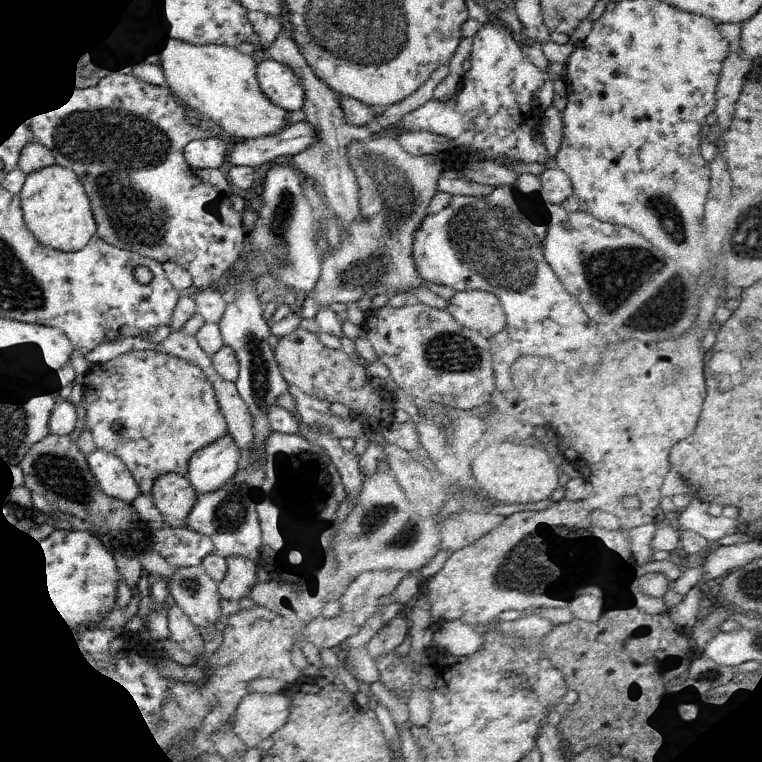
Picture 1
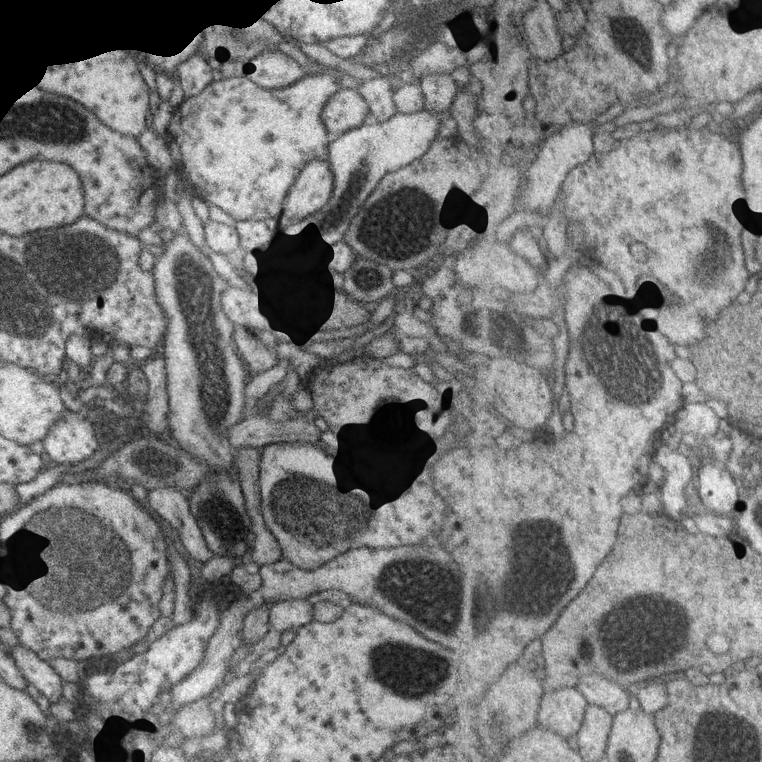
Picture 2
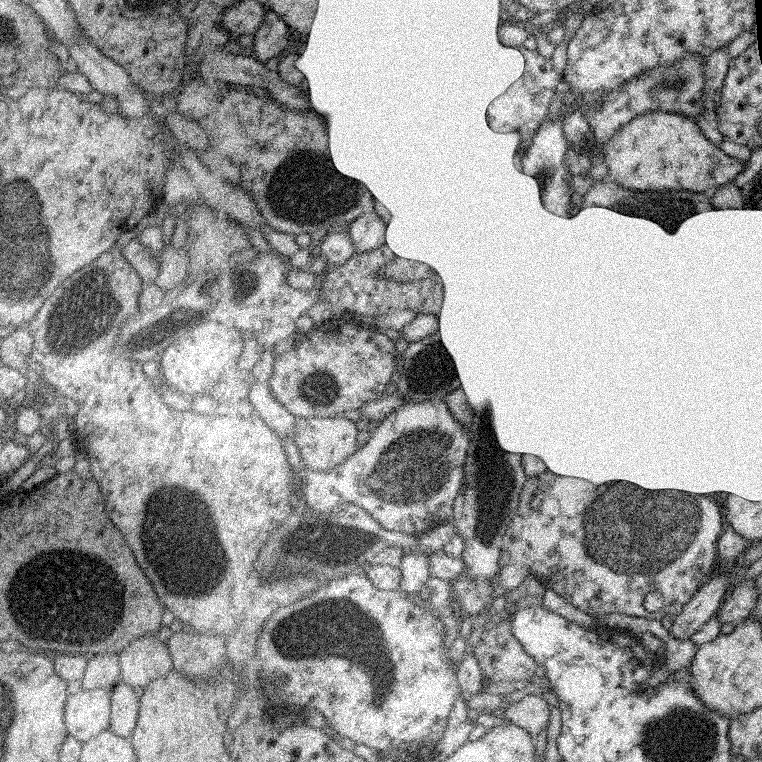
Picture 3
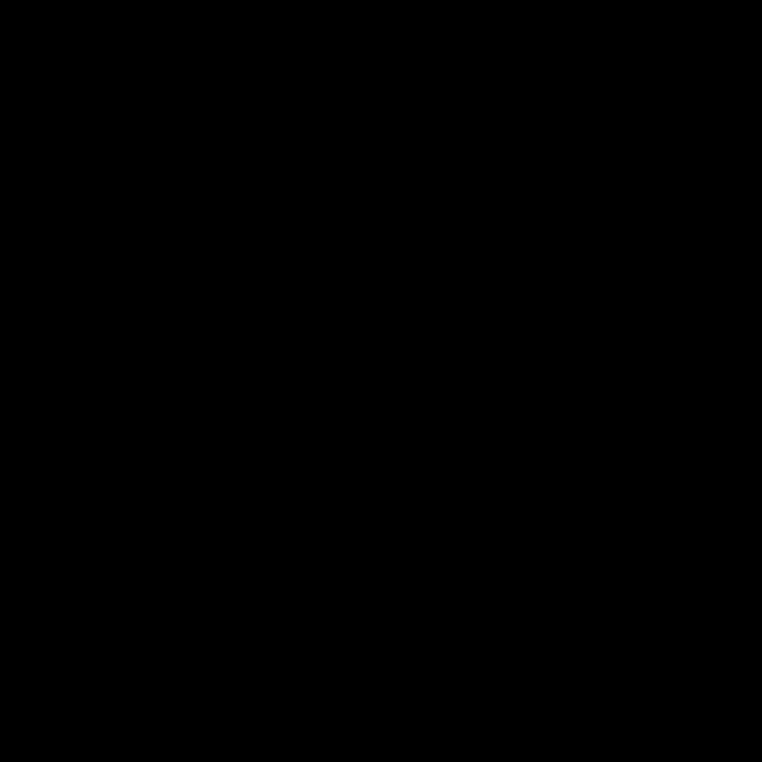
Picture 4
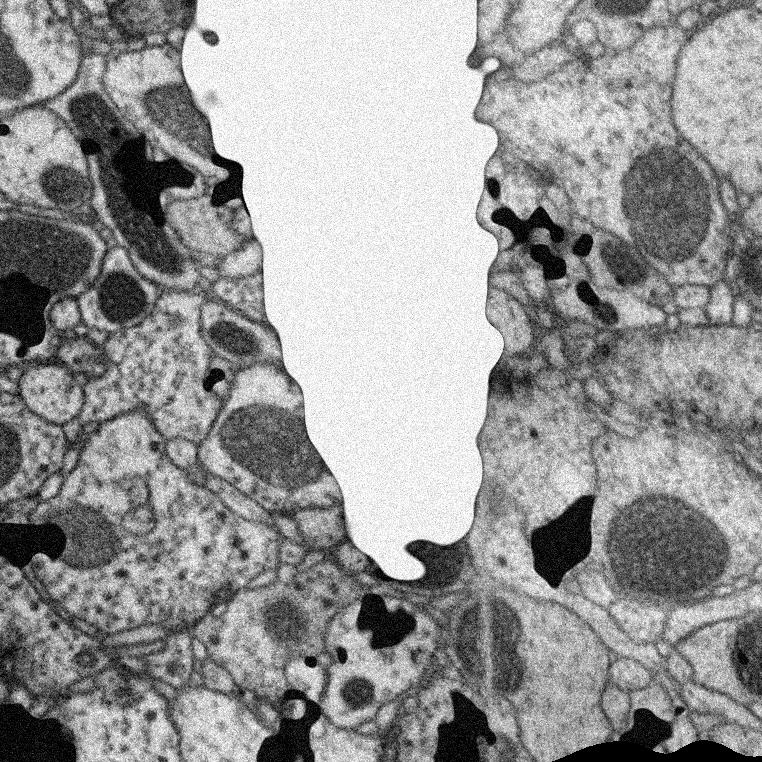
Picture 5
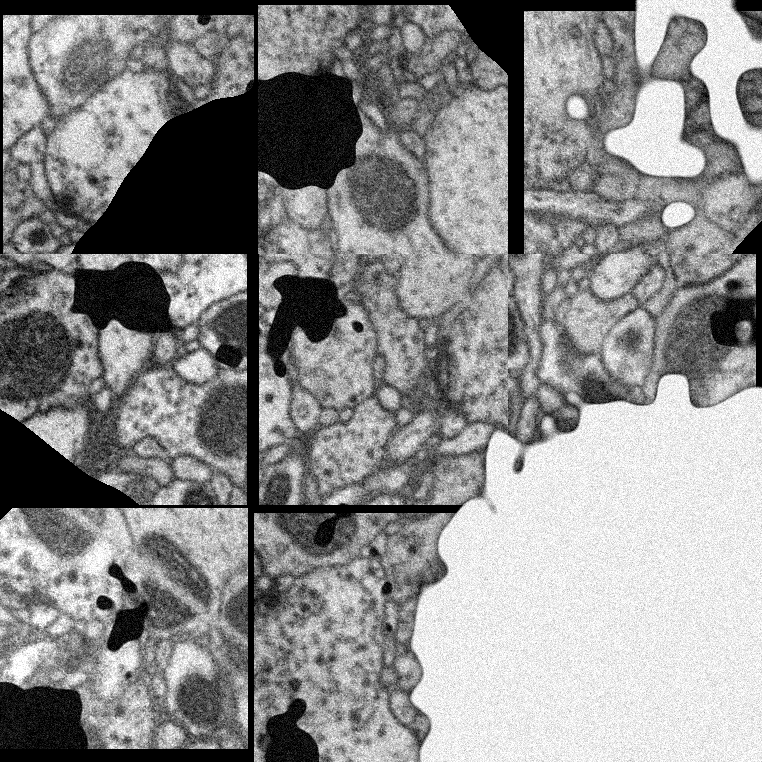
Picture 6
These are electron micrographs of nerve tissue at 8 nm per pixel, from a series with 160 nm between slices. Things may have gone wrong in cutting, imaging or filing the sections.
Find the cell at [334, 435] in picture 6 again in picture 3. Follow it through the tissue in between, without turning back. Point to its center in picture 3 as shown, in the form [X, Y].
[357, 288]

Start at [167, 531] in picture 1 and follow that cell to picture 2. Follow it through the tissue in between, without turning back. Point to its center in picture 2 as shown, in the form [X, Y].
[376, 93]

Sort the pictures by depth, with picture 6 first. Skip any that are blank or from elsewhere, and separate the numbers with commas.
6, 5, 3, 2, 1

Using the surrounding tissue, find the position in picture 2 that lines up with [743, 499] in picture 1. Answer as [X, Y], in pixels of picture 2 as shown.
[689, 553]

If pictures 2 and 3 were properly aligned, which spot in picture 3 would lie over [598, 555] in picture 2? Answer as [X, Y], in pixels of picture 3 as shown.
[113, 521]

